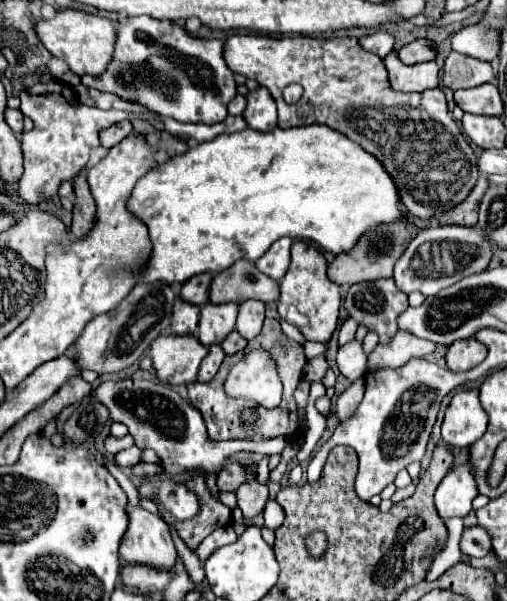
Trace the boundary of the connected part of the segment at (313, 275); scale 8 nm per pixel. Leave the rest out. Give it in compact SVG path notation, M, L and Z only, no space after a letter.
M294 242L292 244L292 262L286 276L280 282L280 298L278 298L278 314L280 318L288 316L288 310L294 308L300 314L308 316L308 324L296 324L306 340L310 342L328 342L336 330L338 322L338 308L342 304L338 284L334 284L326 276L326 258L322 252L308 244L308 242Z

